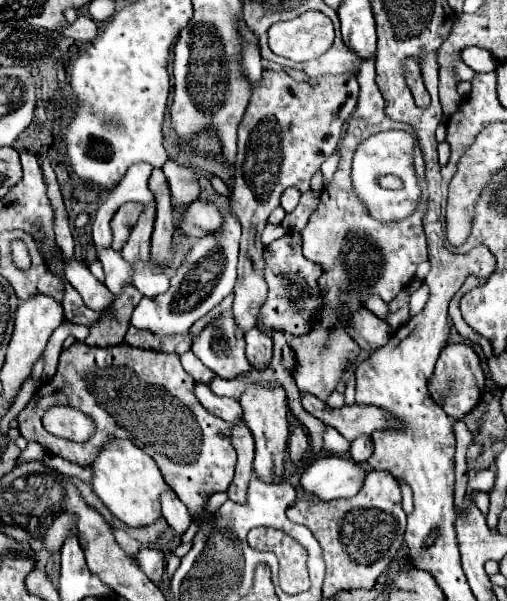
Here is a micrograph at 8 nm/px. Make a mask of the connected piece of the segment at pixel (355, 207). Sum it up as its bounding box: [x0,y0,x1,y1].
[290,57,428,401]

